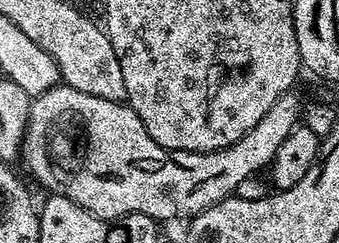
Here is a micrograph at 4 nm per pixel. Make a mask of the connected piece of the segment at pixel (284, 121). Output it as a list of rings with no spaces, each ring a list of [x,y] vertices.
[[[60,83],[45,94],[32,98],[29,107],[29,126],[25,129],[25,139],[21,143],[20,156],[23,158],[23,161],[25,157],[25,165],[29,168],[30,175],[43,188],[49,189],[45,191],[58,197],[68,197],[70,201],[75,202],[79,207],[83,207],[88,213],[98,217],[100,221],[120,221],[122,217],[127,217],[131,213],[147,215],[158,223],[173,221],[176,217],[192,219],[198,217],[198,215],[203,211],[207,211],[213,205],[218,205],[220,201],[225,201],[227,198],[234,196],[240,190],[237,188],[248,177],[255,176],[260,169],[268,170],[272,166],[279,147],[283,147],[283,141],[291,135],[293,129],[298,128],[299,122],[303,117],[303,104],[301,105],[300,99],[295,94],[296,92],[290,91],[281,96],[275,103],[275,107],[271,107],[271,111],[267,111],[267,115],[263,115],[263,119],[259,119],[259,123],[247,135],[243,135],[243,139],[236,141],[234,145],[229,145],[226,149],[216,149],[210,153],[196,153],[186,149],[164,149],[162,145],[155,143],[155,139],[151,139],[151,135],[147,135],[147,127],[143,127],[143,119],[139,119],[139,115],[135,115],[135,111],[128,103],[112,101],[111,99],[99,99],[99,95],[87,95],[87,91],[75,91],[70,85]]]

